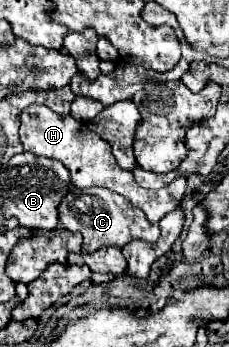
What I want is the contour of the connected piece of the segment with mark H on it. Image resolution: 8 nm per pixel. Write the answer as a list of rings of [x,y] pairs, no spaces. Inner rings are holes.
[[[31,105],[21,113],[21,129],[19,129],[21,145],[25,151],[35,153],[39,157],[49,157],[61,161],[69,173],[71,173],[71,183],[79,189],[83,187],[107,187],[115,193],[125,195],[135,207],[143,209],[147,219],[151,223],[157,223],[163,215],[167,215],[175,205],[181,203],[183,193],[185,193],[185,177],[177,177],[167,186],[159,191],[149,191],[137,185],[133,171],[119,169],[119,163],[115,161],[111,153],[111,145],[103,141],[97,133],[89,131],[89,127],[83,121],[75,121],[71,115],[57,115],[45,105]]]

